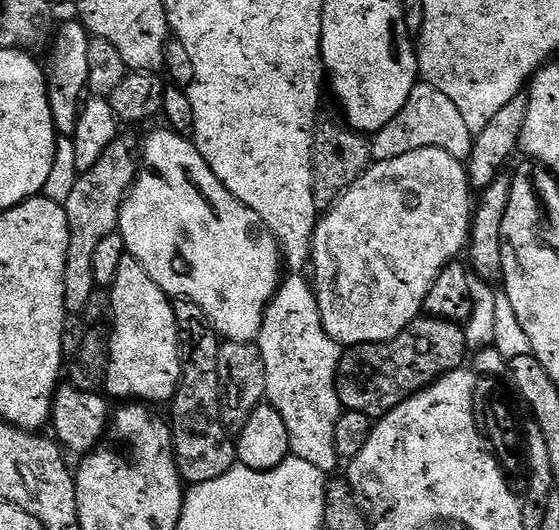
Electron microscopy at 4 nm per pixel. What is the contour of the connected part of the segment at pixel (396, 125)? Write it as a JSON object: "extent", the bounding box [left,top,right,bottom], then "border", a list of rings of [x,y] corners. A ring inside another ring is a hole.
{"extent":[370,82,474,162],"border":[[[420,82],[410,98],[406,98],[406,106],[402,106],[402,110],[398,110],[398,114],[394,114],[394,118],[390,118],[390,122],[371,137],[370,143],[373,161],[402,158],[402,154],[410,154],[410,150],[437,148],[446,150],[446,154],[456,160],[466,162],[474,150],[474,133],[470,126],[466,126],[462,110],[458,110],[442,90],[434,90],[434,86]]]}

